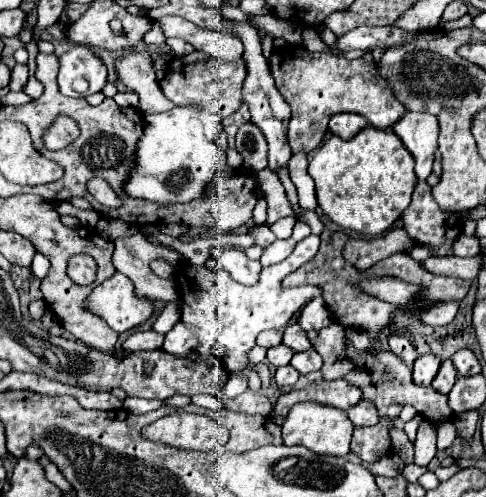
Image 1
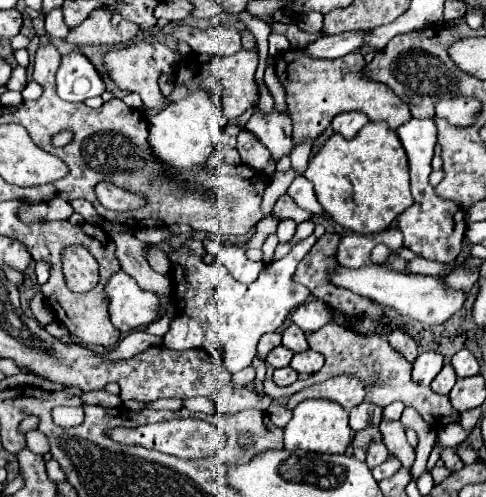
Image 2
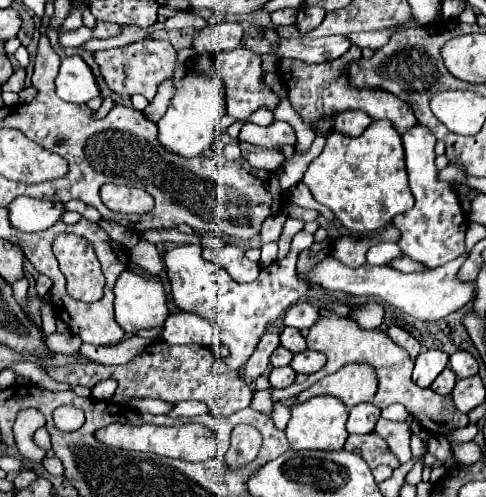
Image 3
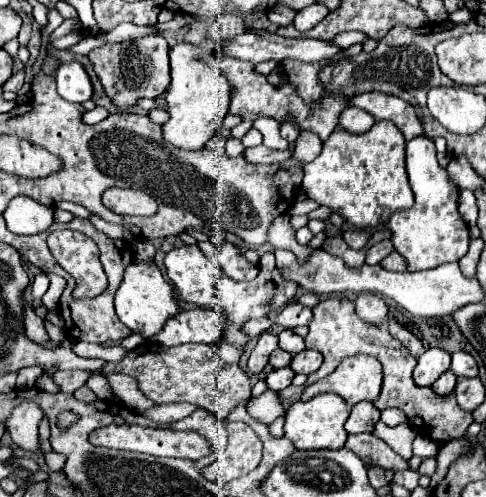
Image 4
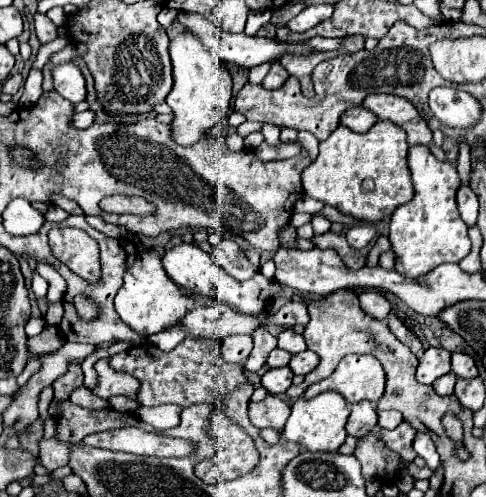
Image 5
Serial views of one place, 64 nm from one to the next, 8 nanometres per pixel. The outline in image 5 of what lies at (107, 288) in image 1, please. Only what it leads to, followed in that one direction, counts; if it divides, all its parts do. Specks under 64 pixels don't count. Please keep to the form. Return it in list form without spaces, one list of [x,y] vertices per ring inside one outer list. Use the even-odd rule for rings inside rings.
[[[152,250],[148,254],[140,254],[136,262],[126,270],[124,284],[118,290],[114,304],[122,322],[126,322],[140,336],[152,336],[176,324],[188,310],[196,306],[196,300],[180,292],[180,288],[164,272],[160,256]]]

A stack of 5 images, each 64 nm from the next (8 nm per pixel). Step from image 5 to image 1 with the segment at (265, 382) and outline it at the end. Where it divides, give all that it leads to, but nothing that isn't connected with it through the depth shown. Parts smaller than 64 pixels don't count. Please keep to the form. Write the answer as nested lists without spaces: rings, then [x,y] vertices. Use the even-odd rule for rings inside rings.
[[[288,364],[288,366],[280,366],[278,370],[276,370],[276,374],[274,374],[274,380],[276,380],[276,384],[280,386],[280,388],[284,388],[284,386],[294,386],[296,382],[298,382],[298,378],[300,378],[300,374]]]

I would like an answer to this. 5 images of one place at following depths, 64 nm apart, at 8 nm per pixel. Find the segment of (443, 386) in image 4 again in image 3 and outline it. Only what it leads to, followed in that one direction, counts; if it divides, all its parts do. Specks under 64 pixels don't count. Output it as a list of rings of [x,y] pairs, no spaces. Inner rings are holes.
[[[446,366],[444,372],[440,372],[440,376],[432,382],[430,388],[434,392],[438,392],[438,394],[450,394],[452,388],[454,388],[454,384],[456,384],[456,374]]]

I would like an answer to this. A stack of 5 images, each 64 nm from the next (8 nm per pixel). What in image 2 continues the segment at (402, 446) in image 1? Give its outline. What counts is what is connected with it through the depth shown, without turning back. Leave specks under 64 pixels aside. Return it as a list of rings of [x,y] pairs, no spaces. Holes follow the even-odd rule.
[[[398,420],[396,422],[382,422],[380,432],[384,436],[384,444],[390,450],[390,454],[396,456],[404,468],[410,468],[414,464],[414,448],[406,440],[404,426]]]

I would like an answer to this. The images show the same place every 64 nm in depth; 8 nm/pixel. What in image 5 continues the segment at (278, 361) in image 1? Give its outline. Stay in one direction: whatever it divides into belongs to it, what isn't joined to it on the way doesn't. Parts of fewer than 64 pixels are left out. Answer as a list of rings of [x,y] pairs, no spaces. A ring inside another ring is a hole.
[[[276,348],[276,350],[272,350],[270,352],[270,356],[268,356],[268,366],[270,368],[282,368],[282,366],[288,366],[288,362],[290,362],[290,354],[288,352],[284,352],[284,350],[280,350],[280,348]]]

